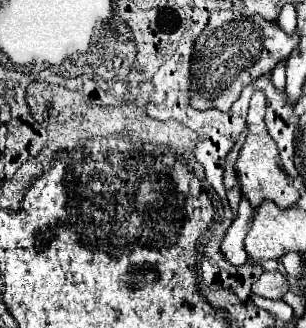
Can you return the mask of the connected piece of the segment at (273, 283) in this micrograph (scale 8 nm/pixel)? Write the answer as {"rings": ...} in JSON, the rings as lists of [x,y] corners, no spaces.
{"rings":[[[264,271],[260,279],[252,285],[252,293],[268,299],[280,299],[286,291],[288,291],[288,283],[280,271]]]}

